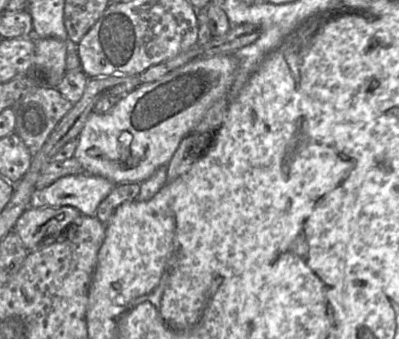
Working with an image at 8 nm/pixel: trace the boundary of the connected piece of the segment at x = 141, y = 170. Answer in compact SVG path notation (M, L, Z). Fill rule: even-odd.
M216 55L198 58L155 82L140 84L132 92L121 97L111 112L90 113L78 136L73 157L83 166L86 174L106 178L115 185L131 182L140 184L151 177L158 168L170 162L181 141L196 129L210 107L227 96L236 70L237 61L234 55Z

